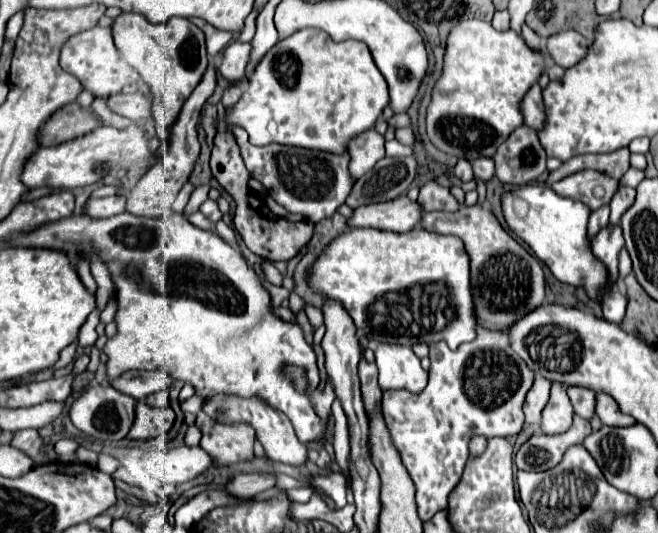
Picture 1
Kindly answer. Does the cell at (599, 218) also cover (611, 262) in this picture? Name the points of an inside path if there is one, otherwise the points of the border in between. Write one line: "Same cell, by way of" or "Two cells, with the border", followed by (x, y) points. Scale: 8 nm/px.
Two cells, with the border (590, 244), (593, 241), (595, 241), (595, 237), (607, 225), (609, 225)

